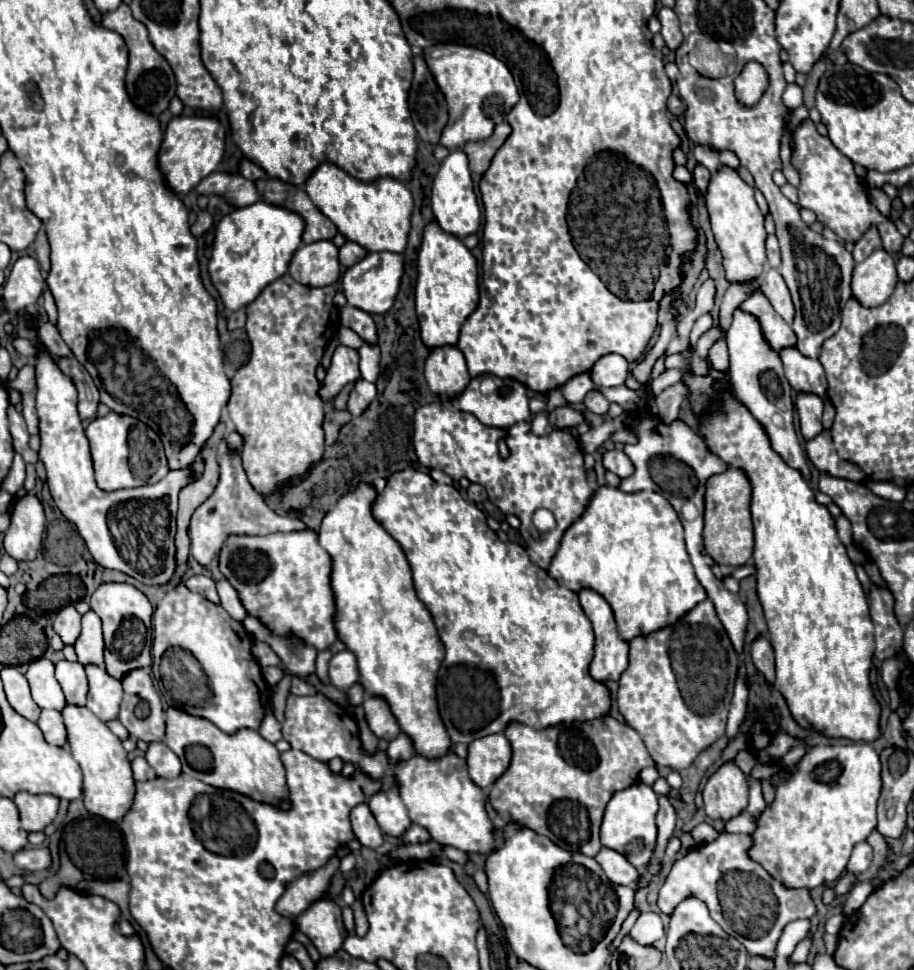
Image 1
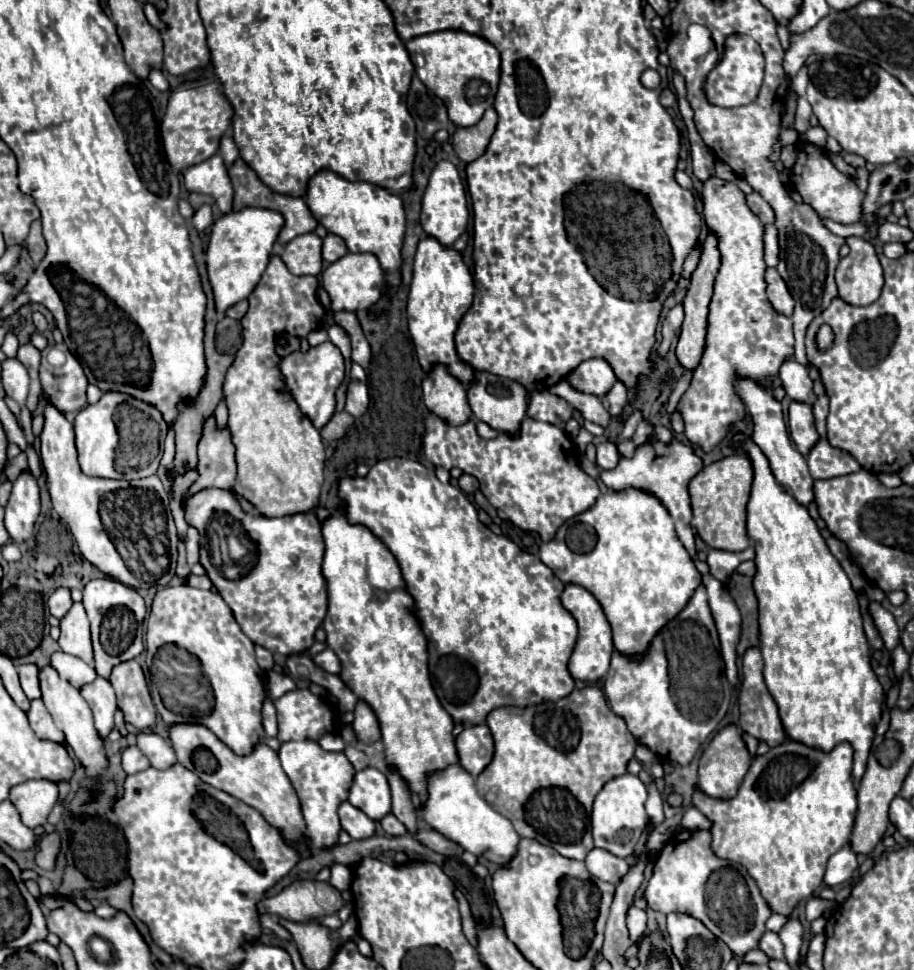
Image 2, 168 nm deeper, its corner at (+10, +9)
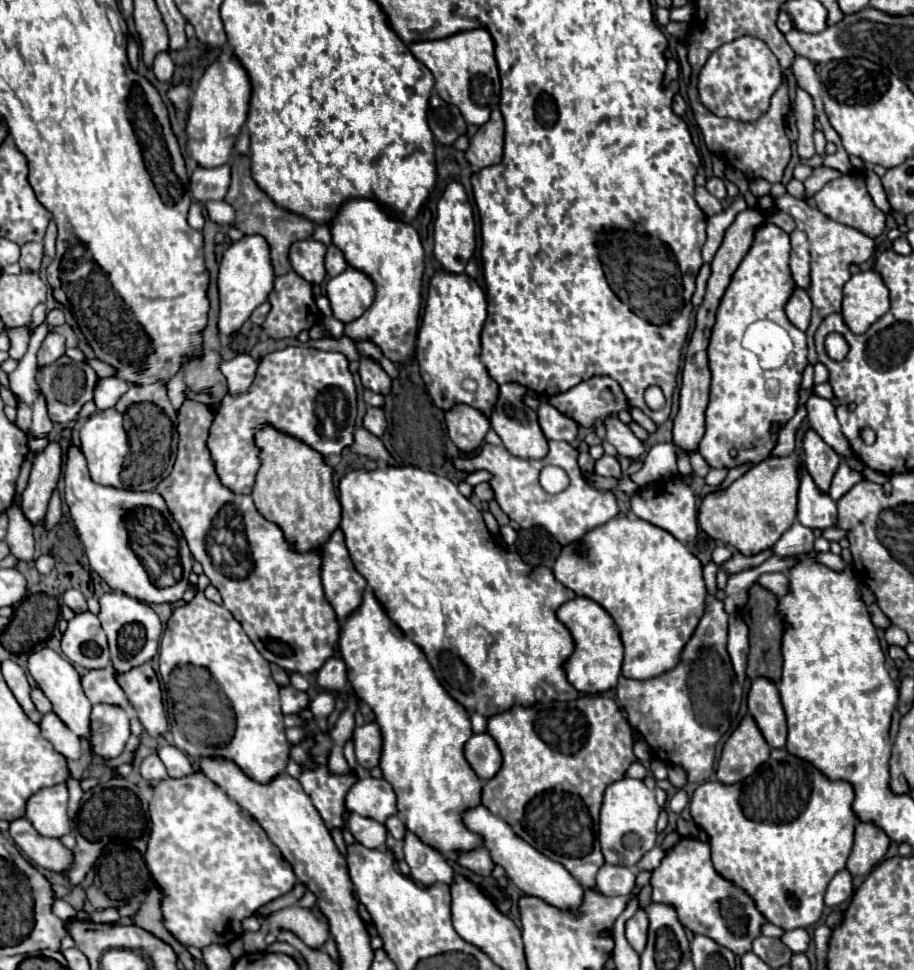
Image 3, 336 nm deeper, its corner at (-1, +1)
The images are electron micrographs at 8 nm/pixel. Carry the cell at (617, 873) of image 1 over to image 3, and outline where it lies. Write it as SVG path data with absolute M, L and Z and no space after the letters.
M603 864L597 874L597 890L603 896L629 894L635 886L635 874L625 866Z

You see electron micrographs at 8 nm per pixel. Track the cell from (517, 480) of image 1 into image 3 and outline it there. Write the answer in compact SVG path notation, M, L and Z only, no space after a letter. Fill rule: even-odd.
M549 440L549 454L541 460L523 460L523 458L509 454L503 446L491 446L491 444L485 444L481 450L477 454L471 454L471 456L461 456L459 460L455 460L455 466L461 470L467 470L467 472L481 470L481 468L493 472L493 480L489 484L495 492L495 500L499 502L501 510L511 520L515 520L521 528L541 526L559 544L567 546L579 538L583 538L589 530L609 522L615 516L619 516L619 506L617 506L615 494L613 492L601 492L585 480L585 476L581 474L579 466L577 466L579 452L577 452L577 448L573 448L567 442ZM549 464L561 466L569 474L571 484L567 490L563 490L559 494L547 494L545 490L541 490L539 472L543 466L549 466Z

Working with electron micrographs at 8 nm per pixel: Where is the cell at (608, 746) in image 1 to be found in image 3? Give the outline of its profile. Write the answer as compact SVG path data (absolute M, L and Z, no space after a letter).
M579 696L573 702L535 704L529 708L513 706L493 714L487 720L487 732L501 750L503 766L491 780L485 782L483 806L491 814L503 818L513 828L513 832L535 850L551 860L561 862L585 890L593 890L597 870L605 864L597 844L603 792L611 782L621 780L629 764L637 760L633 754L631 726L623 718L615 700L605 696Z

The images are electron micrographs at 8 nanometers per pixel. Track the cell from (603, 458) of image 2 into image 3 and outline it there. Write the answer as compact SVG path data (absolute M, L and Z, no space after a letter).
M603 454L599 460L595 460L595 474L619 478L619 476L621 476L621 466L619 466L617 458Z

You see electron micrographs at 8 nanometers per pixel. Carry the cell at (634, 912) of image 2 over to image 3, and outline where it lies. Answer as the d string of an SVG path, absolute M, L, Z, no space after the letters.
M639 908L627 922L625 922L625 938L627 942L633 946L633 950L637 954L641 954L645 950L645 942L647 942L647 928L649 928L649 920L643 908Z

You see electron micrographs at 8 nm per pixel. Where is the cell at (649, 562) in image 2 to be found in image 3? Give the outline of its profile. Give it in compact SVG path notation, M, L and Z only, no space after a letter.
M625 514L589 532L581 542L581 548L585 548L583 556L577 554L577 548L579 544L563 548L553 566L553 576L557 578L557 582L573 590L575 596L585 596L597 602L613 618L619 628L621 642L625 646L623 676L647 680L667 670L673 670L679 662L679 650L683 650L687 638L691 638L695 626L699 624L699 618L703 616L707 588L703 580L701 562L685 548L685 544L675 540L669 532L645 520L629 518Z

